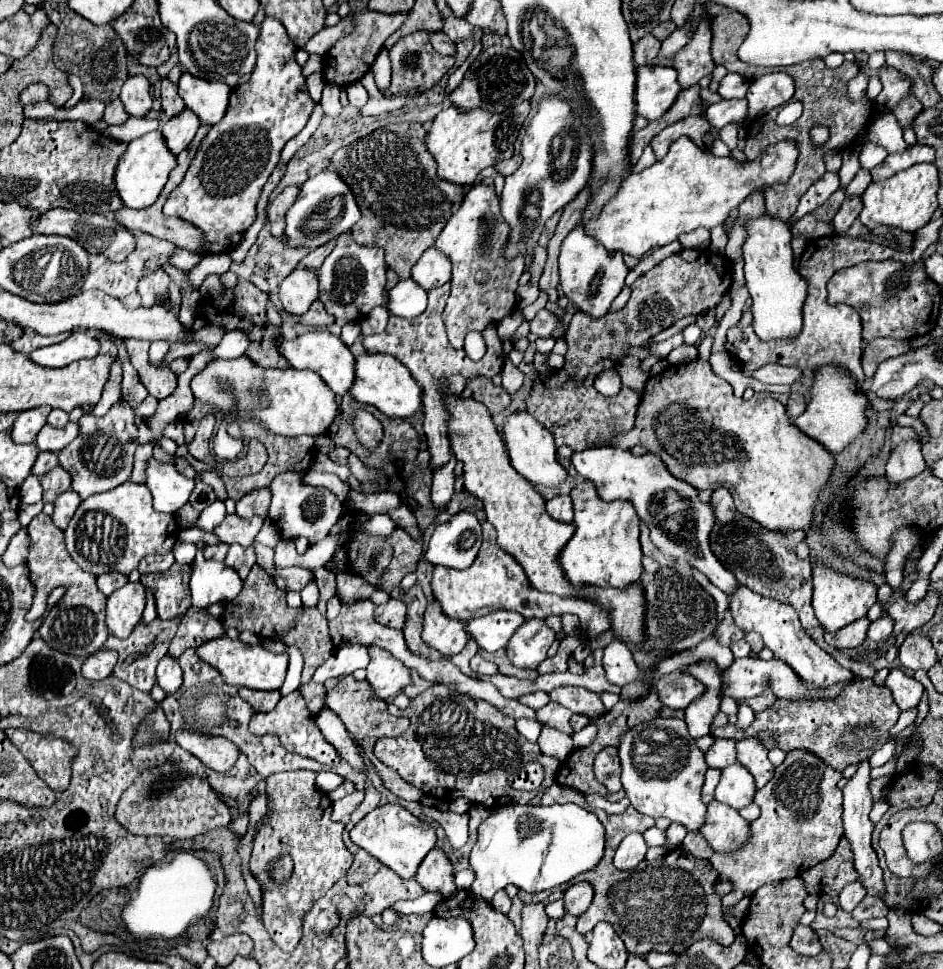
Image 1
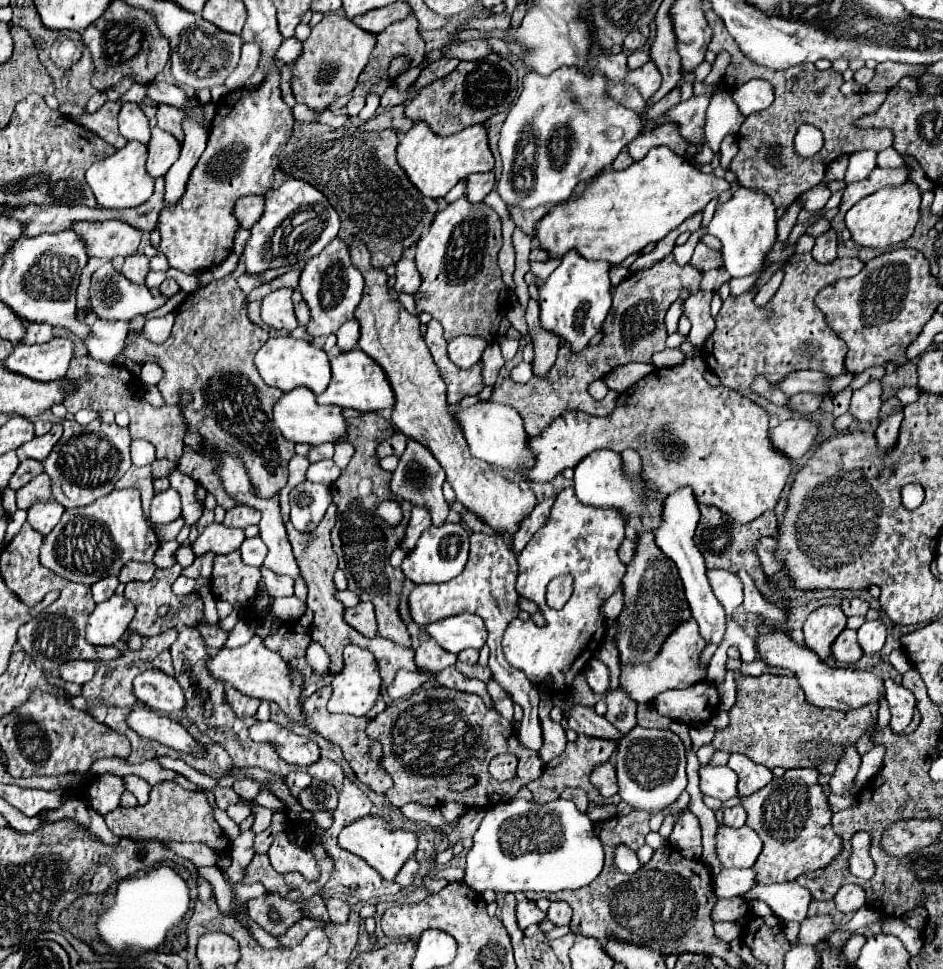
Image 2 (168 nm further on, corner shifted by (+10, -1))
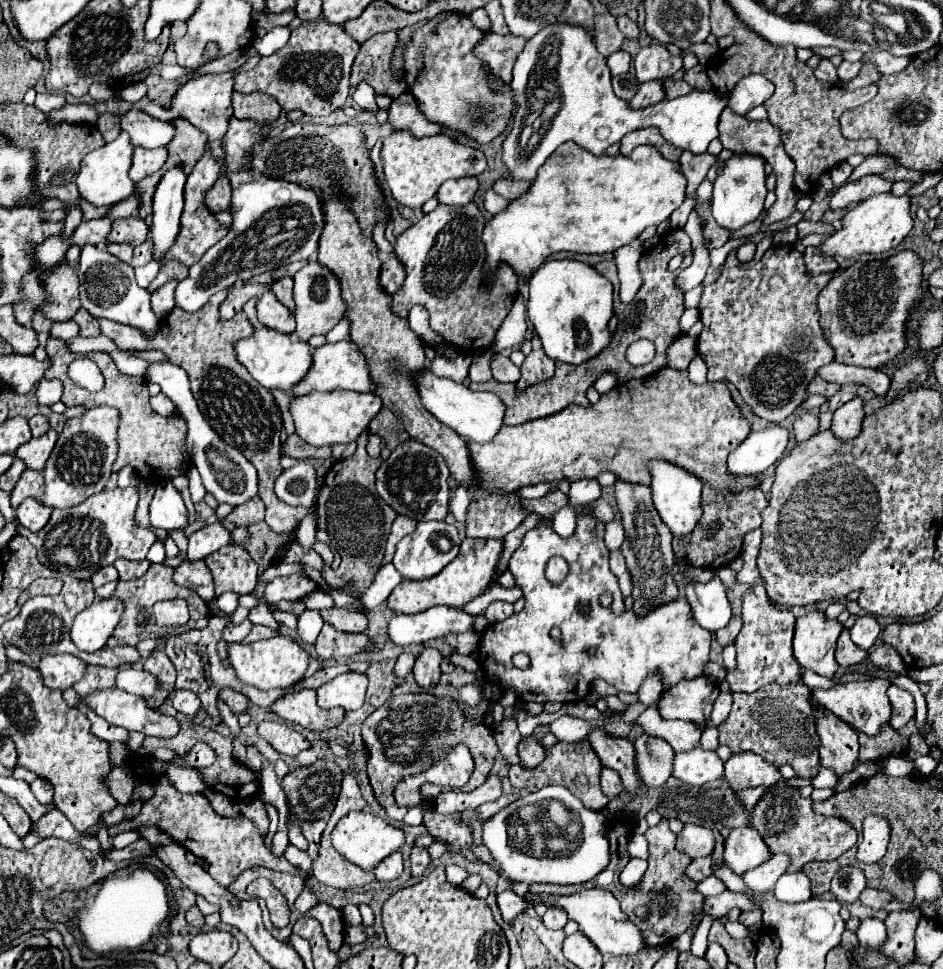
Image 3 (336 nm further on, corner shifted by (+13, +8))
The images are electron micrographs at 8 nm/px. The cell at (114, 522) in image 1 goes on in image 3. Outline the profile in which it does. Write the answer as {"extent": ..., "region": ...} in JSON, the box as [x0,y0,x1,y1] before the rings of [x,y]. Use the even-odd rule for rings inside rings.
{"extent":[18,486,156,580],"region":[[[132,486],[124,490],[102,490],[100,494],[84,500],[76,508],[66,508],[64,512],[54,510],[50,522],[40,532],[28,532],[26,528],[18,528],[18,532],[36,546],[38,560],[42,564],[56,572],[70,574],[78,580],[90,580],[94,572],[114,564],[114,560],[118,558],[144,560],[150,546],[156,542],[152,530],[136,528],[136,504],[138,490]]]}

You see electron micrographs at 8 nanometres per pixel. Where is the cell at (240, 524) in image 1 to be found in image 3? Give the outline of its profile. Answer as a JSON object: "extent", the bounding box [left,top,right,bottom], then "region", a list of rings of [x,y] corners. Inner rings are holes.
{"extent":[186,524,232,562],"region":[[[210,524],[194,534],[188,536],[188,552],[186,552],[186,560],[196,562],[196,560],[204,560],[208,554],[216,552],[218,548],[230,544],[232,536],[230,532],[220,524]]]}

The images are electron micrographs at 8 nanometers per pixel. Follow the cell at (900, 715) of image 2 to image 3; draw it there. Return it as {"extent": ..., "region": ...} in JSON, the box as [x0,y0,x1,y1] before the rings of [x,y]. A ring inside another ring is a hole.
{"extent":[888,686,916,730],"region":[[[890,686],[888,688],[888,698],[890,698],[890,704],[892,704],[892,722],[890,726],[894,730],[900,730],[908,724],[908,720],[914,718],[916,714],[916,704],[914,704],[914,698],[910,692],[906,690],[900,690],[898,686]]]}

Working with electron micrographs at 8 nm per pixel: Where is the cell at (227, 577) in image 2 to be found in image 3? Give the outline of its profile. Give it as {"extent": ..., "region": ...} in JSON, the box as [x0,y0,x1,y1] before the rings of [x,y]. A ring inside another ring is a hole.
{"extent":[204,544,258,596],"region":[[[228,544],[212,552],[212,556],[206,556],[204,562],[212,572],[216,596],[228,590],[236,594],[250,594],[256,588],[258,566],[242,546]]]}

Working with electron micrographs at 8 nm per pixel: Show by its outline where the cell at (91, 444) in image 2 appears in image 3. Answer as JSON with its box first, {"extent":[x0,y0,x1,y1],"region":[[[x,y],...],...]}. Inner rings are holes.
{"extent":[40,406,118,508],"region":[[[94,406],[86,410],[82,416],[66,420],[64,432],[58,436],[56,448],[48,458],[44,468],[46,492],[40,498],[44,506],[50,508],[72,508],[84,502],[88,496],[102,492],[106,480],[110,478],[112,464],[118,452],[118,412],[112,406]]]}

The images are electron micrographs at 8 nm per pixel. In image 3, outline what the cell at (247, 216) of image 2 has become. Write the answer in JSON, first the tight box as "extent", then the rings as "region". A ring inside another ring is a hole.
{"extent":[204,178,232,214],"region":[[[224,178],[216,180],[214,186],[204,196],[204,206],[214,214],[220,210],[228,210],[230,192],[232,192],[232,188],[228,188],[228,180],[224,180]]]}

